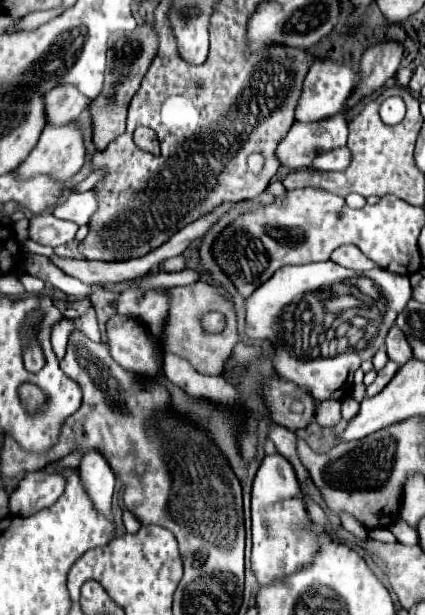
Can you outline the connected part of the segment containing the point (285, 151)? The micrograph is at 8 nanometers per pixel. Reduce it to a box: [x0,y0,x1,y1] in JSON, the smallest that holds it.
[278,114,346,170]

